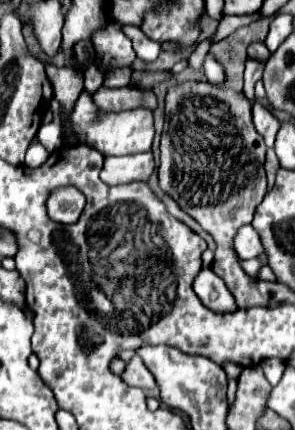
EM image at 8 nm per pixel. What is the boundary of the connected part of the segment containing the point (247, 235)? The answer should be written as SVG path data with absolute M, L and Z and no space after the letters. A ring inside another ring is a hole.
M242 226L234 238L234 250L238 252L240 258L256 258L258 254L262 254L262 244L260 244L260 236L256 234L256 230L252 230L252 226Z

